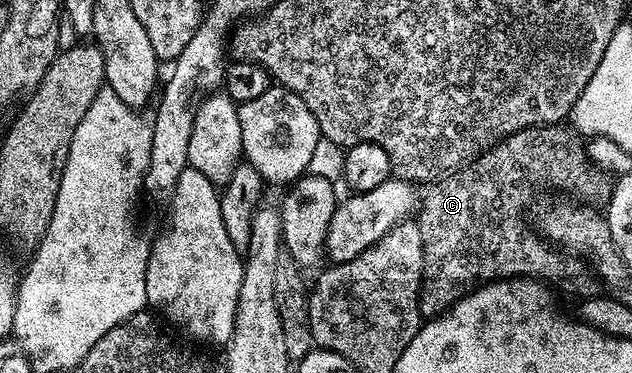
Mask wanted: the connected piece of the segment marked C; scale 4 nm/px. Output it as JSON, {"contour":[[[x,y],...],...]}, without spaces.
{"contour":[[[564,123],[545,124],[514,132],[476,156],[470,164],[428,183],[423,205],[417,213],[423,247],[423,281],[419,287],[420,317],[440,316],[462,296],[469,295],[482,284],[489,284],[493,280],[538,278],[554,286],[560,293],[568,292],[578,298],[600,295],[601,281],[588,261],[576,258],[566,251],[556,250],[546,239],[539,240],[533,231],[527,230],[521,218],[535,194],[535,188],[589,189],[593,182],[589,168],[591,166],[586,145],[571,126]]]}

